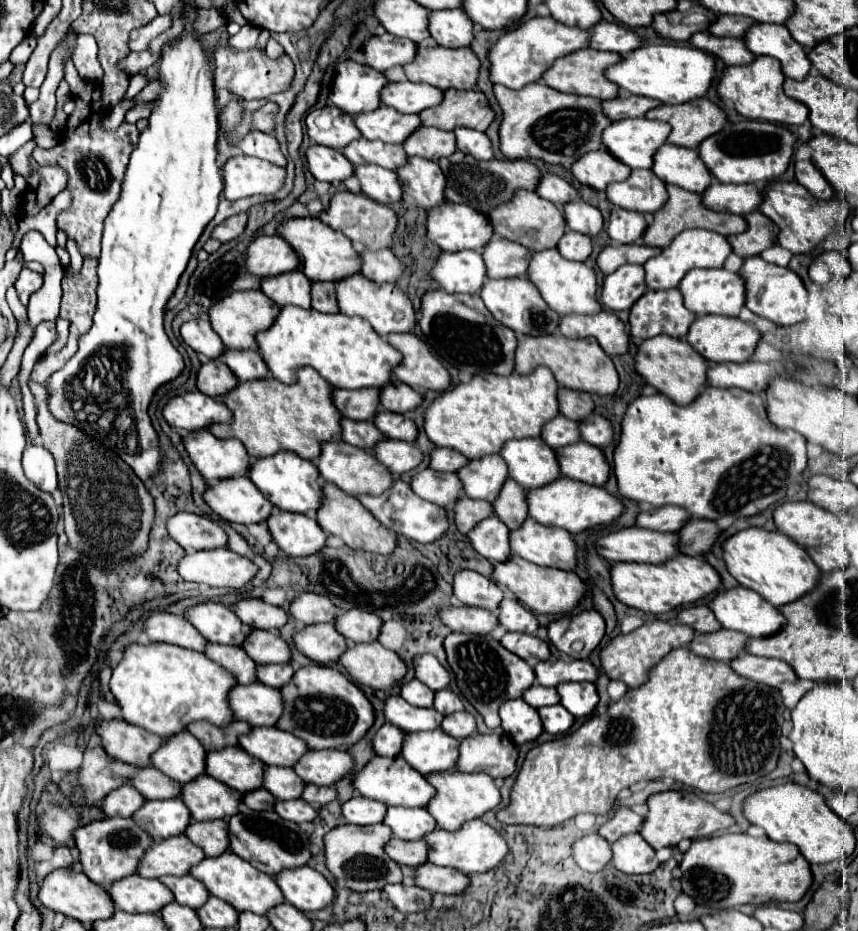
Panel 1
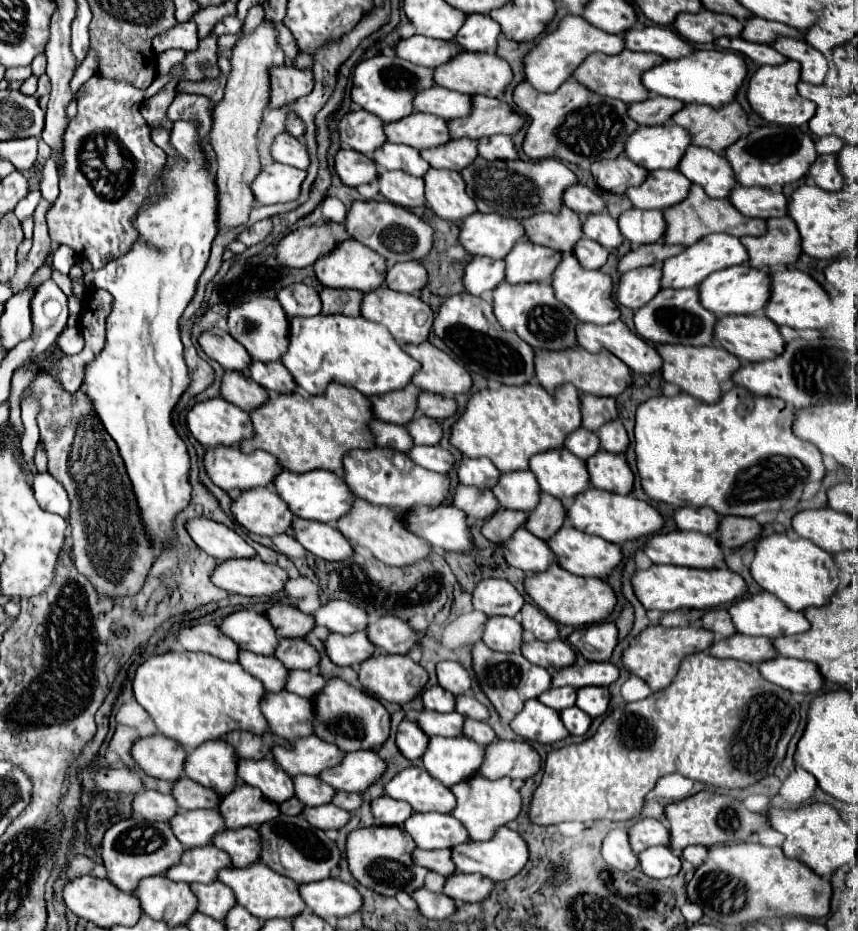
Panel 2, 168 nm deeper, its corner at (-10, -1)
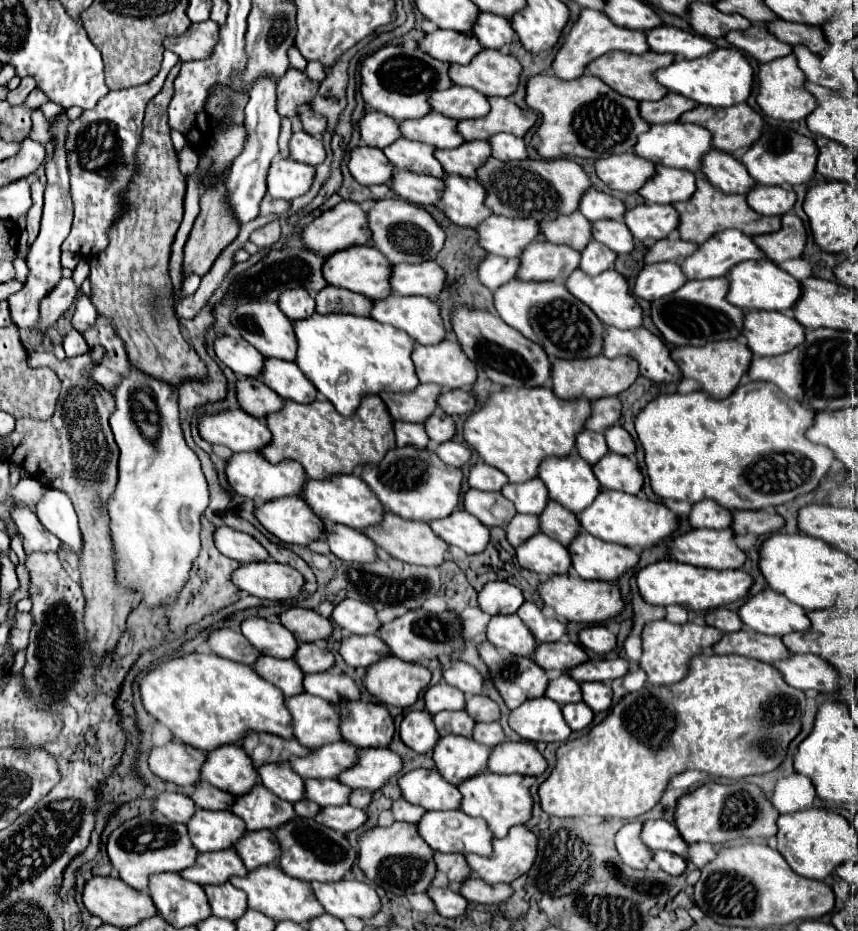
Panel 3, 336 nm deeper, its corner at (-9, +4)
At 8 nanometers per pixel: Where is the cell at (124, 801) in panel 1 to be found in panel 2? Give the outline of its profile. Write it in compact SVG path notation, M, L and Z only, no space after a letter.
M146 791L142 795L136 795L134 811L148 821L170 821L180 811L180 807L176 805L176 799L172 795Z

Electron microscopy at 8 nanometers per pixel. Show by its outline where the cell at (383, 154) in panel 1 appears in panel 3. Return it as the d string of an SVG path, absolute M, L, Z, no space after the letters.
M399 138L391 146L387 146L383 152L397 170L429 174L429 176L435 176L435 178L441 178L445 174L443 166L433 156L435 148L431 148L423 142Z

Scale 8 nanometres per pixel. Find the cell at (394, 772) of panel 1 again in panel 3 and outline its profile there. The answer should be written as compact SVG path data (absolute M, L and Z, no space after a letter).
M417 768L399 778L399 788L405 800L423 806L425 810L457 810L461 792L439 776L435 768Z

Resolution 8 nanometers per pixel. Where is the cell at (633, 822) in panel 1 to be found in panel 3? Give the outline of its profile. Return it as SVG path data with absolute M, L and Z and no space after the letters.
M647 820L641 830L641 840L649 850L667 850L687 856L687 844L683 842L675 824L667 820Z

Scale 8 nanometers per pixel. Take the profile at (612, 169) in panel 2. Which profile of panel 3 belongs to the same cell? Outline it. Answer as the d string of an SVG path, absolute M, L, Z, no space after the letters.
M625 152L597 160L595 172L611 190L637 192L647 182L647 178L653 176L655 166L633 152Z

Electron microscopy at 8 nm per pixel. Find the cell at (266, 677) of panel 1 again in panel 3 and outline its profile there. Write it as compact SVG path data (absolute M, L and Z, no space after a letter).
M335 672L305 674L303 688L309 694L319 696L331 704L337 704L341 698L347 698L347 700L361 698L361 692L351 678L345 674L335 674Z

